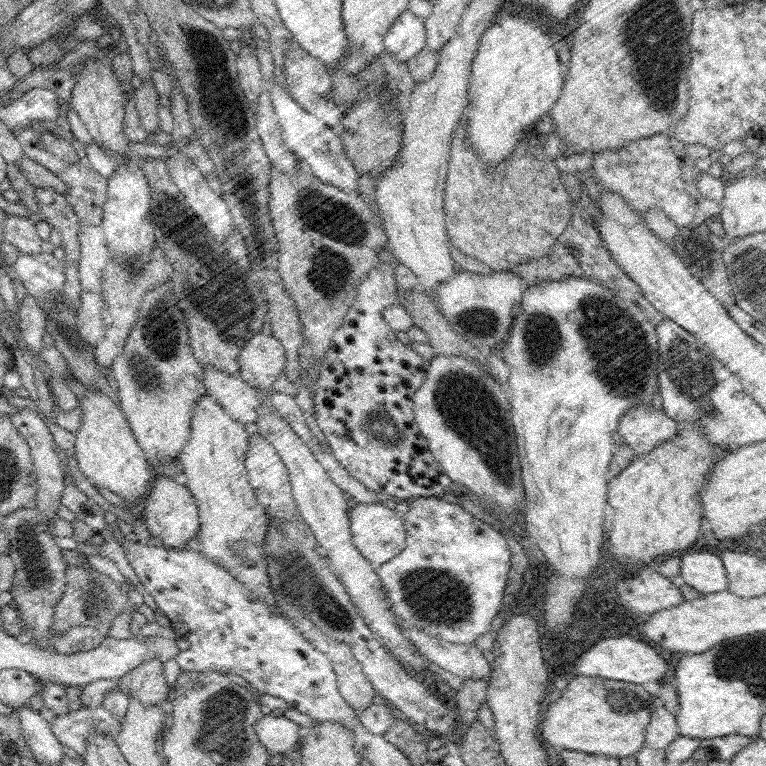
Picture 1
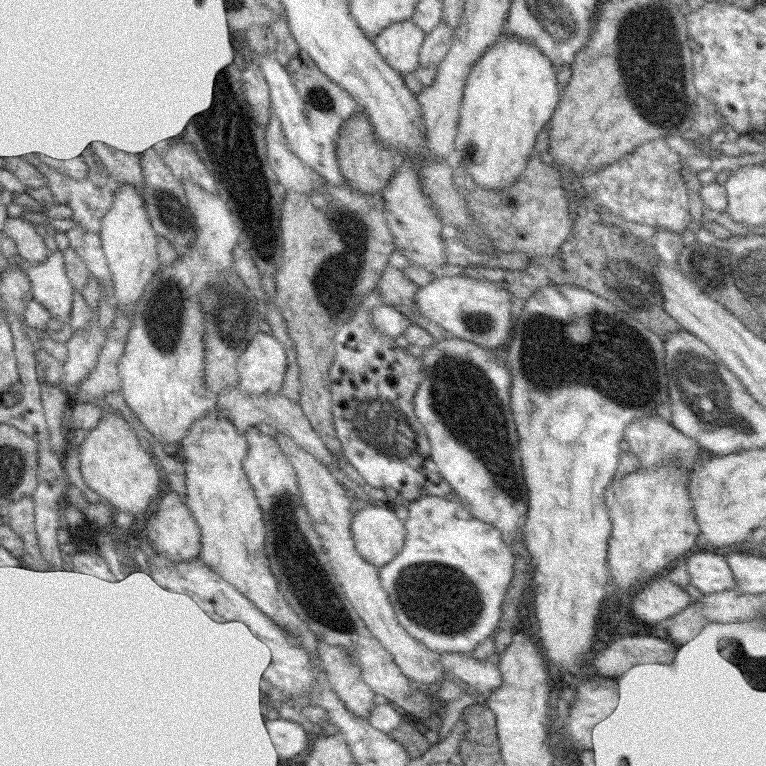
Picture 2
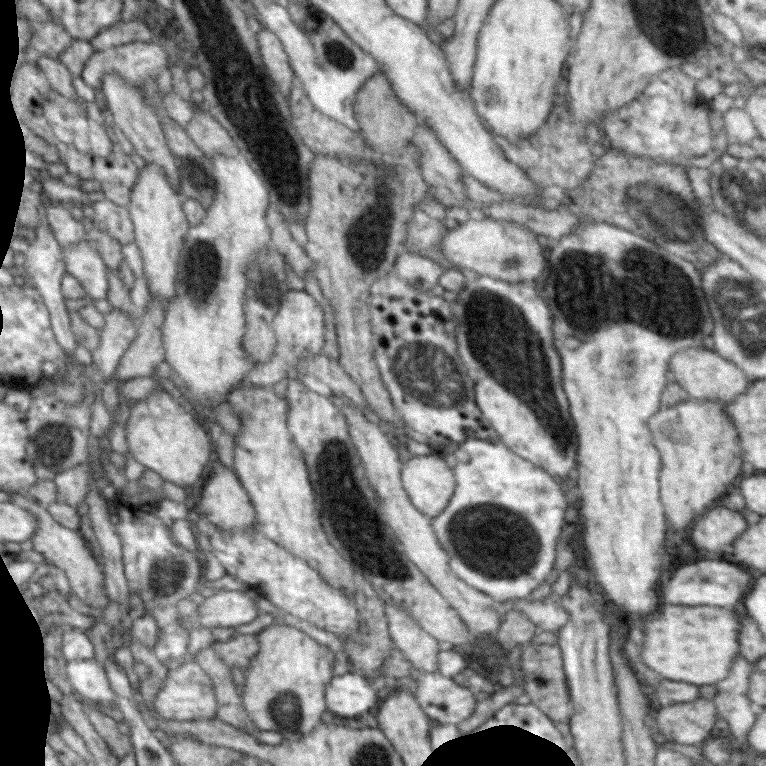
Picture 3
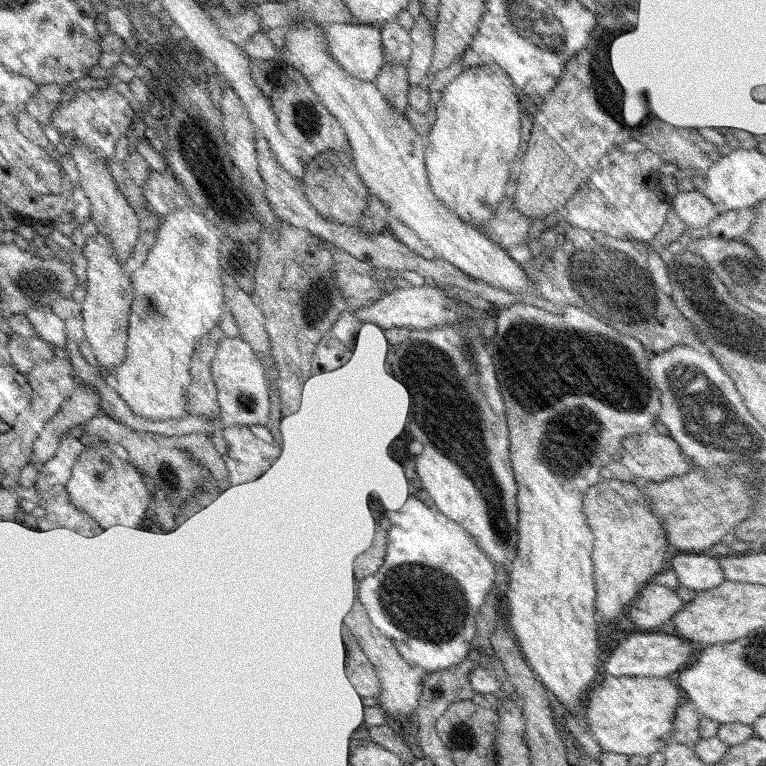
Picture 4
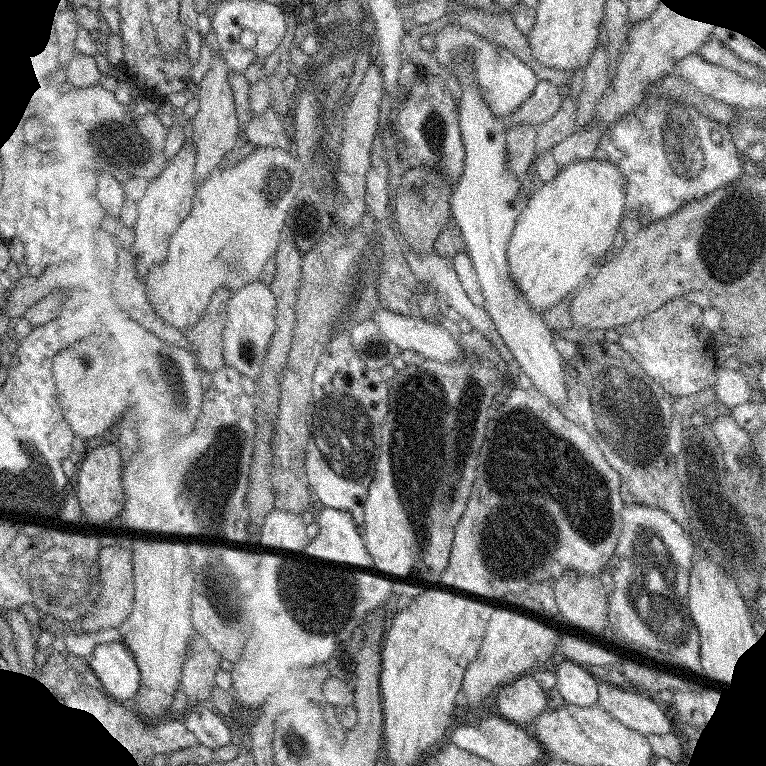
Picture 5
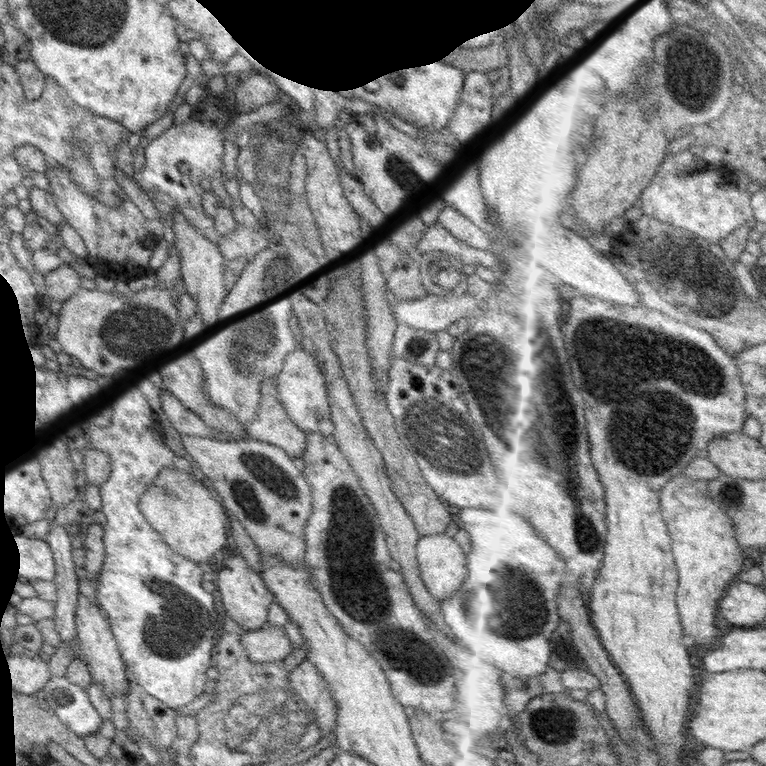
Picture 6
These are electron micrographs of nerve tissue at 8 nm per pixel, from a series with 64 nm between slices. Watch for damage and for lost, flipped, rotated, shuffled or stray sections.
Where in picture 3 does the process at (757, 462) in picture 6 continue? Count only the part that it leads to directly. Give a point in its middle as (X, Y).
(705, 376)

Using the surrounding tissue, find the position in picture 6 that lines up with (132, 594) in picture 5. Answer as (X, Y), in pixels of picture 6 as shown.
(332, 702)

